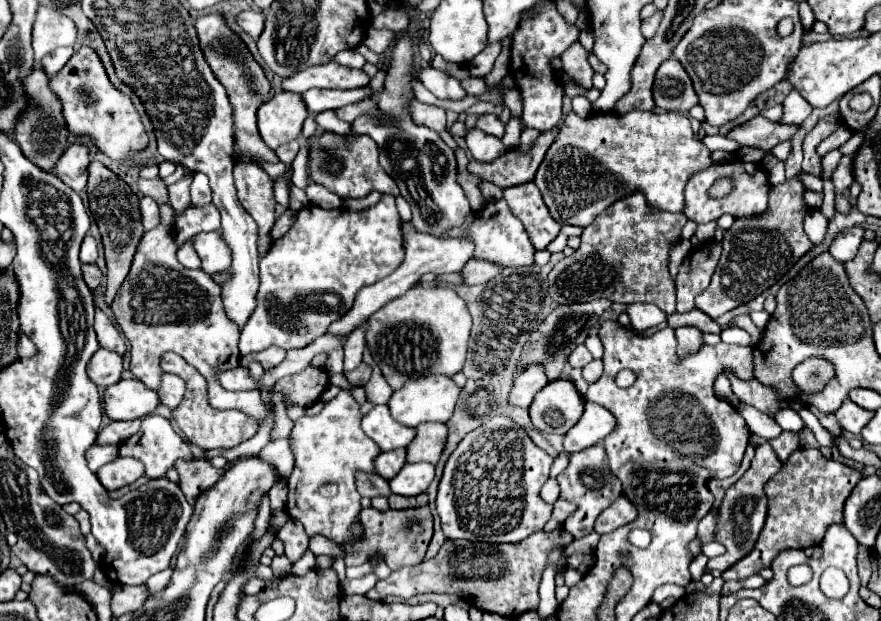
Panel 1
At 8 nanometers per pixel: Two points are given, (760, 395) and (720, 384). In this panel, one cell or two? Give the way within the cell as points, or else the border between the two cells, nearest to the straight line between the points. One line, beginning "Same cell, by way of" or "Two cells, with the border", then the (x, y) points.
Two cells, with the border (723, 373), (728, 376), (728, 380), (732, 383), (732, 390), (738, 396), (741, 403)

